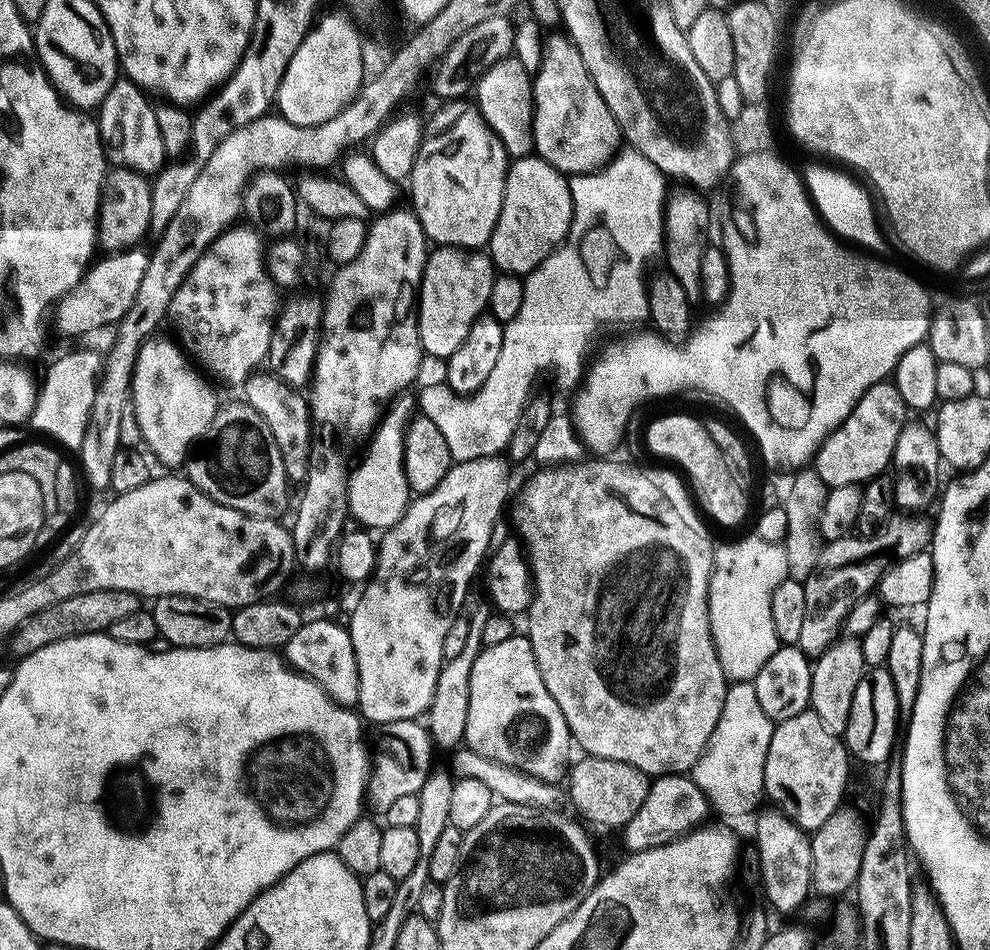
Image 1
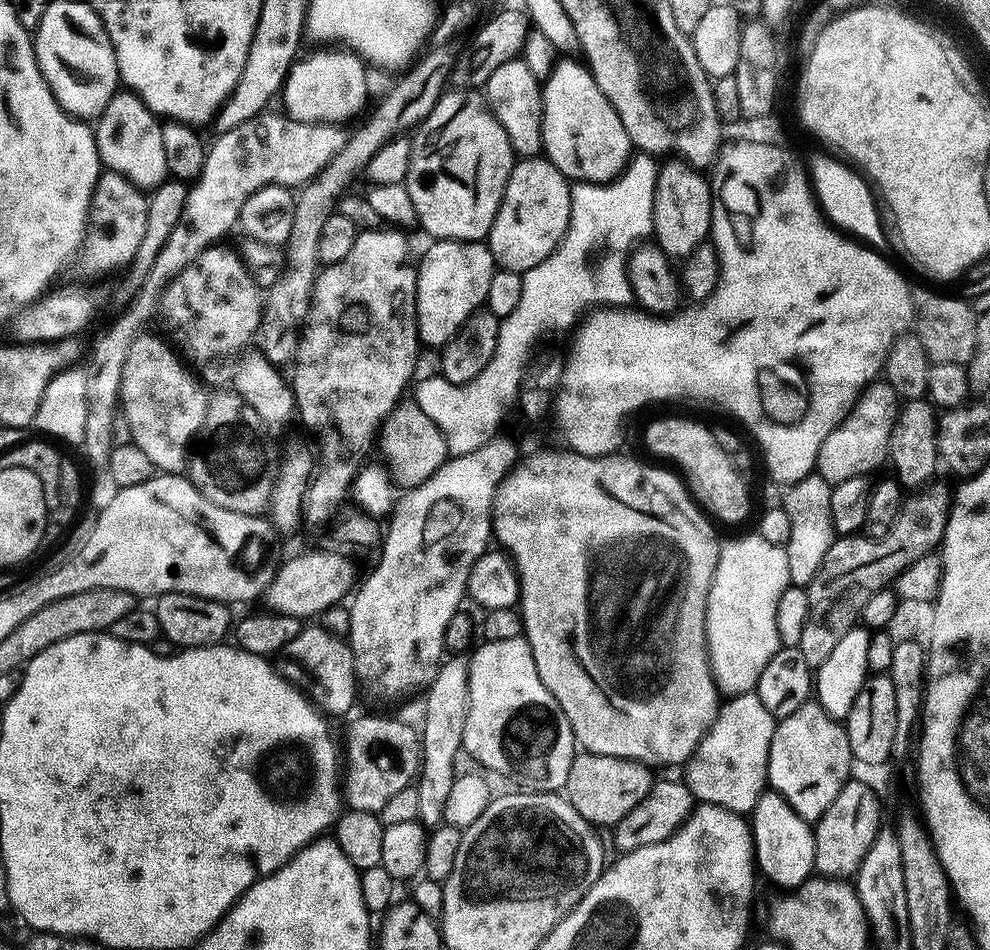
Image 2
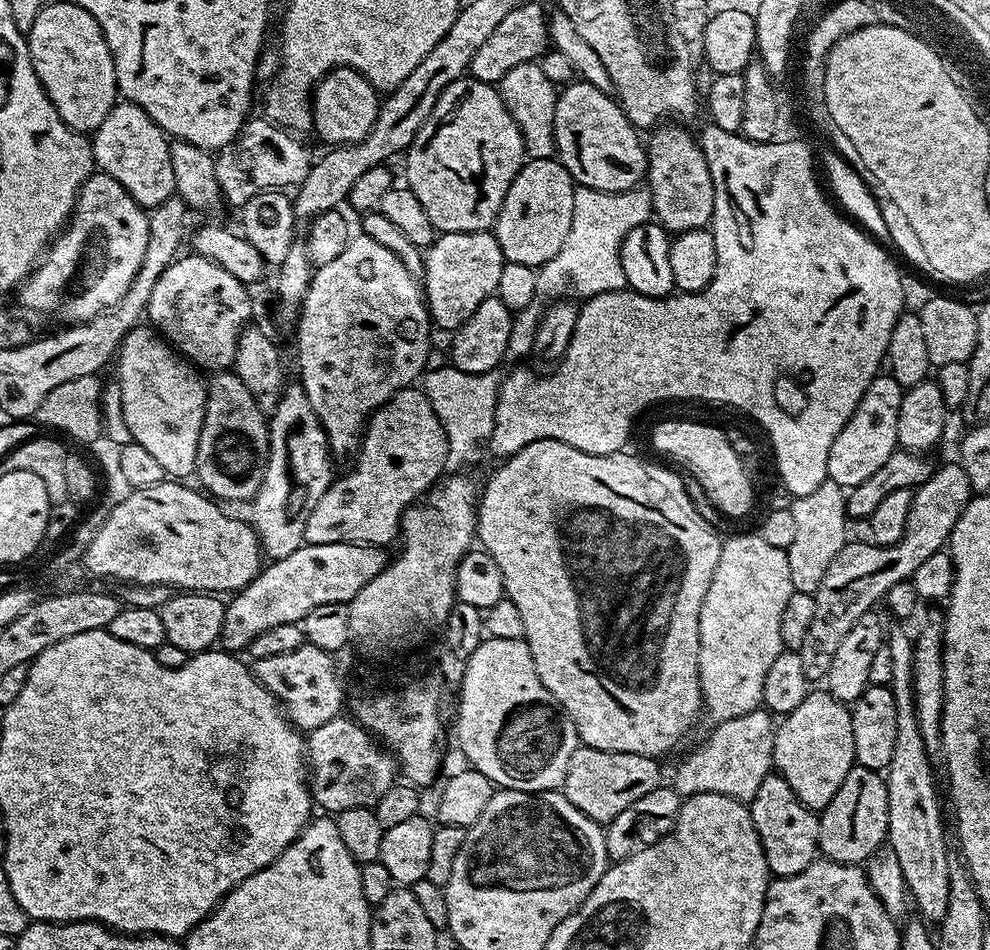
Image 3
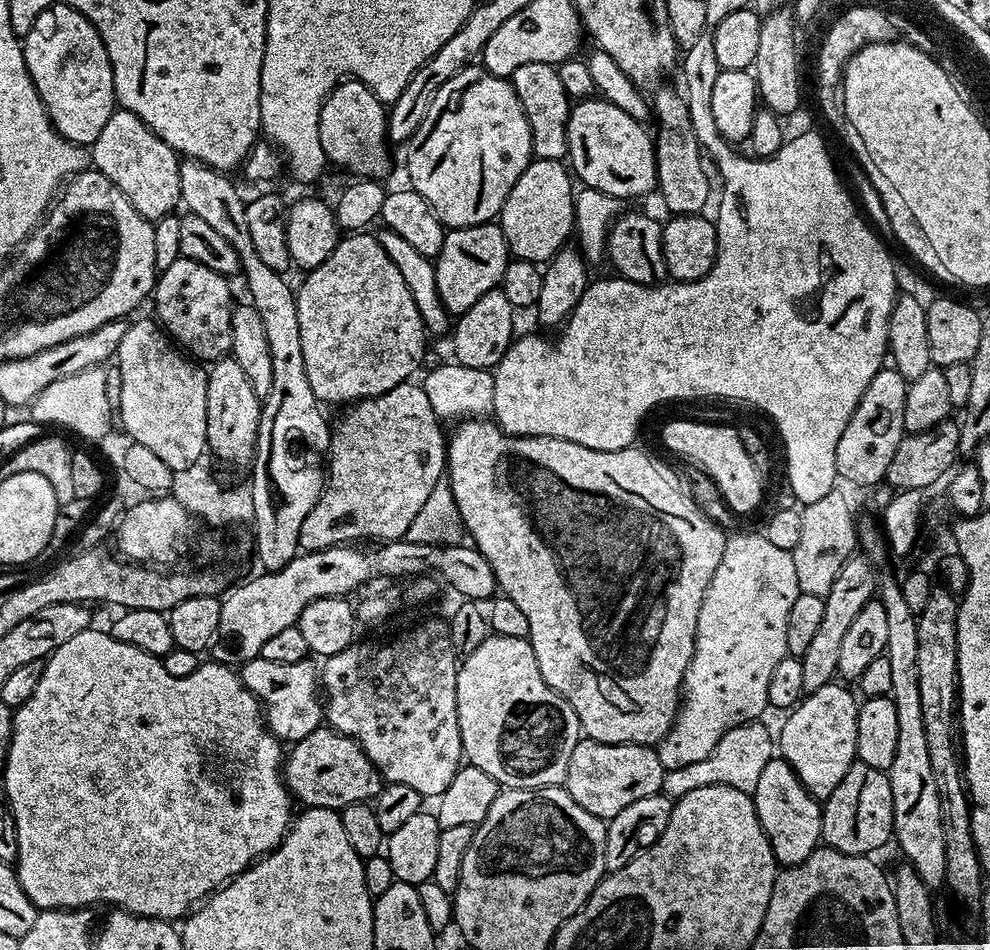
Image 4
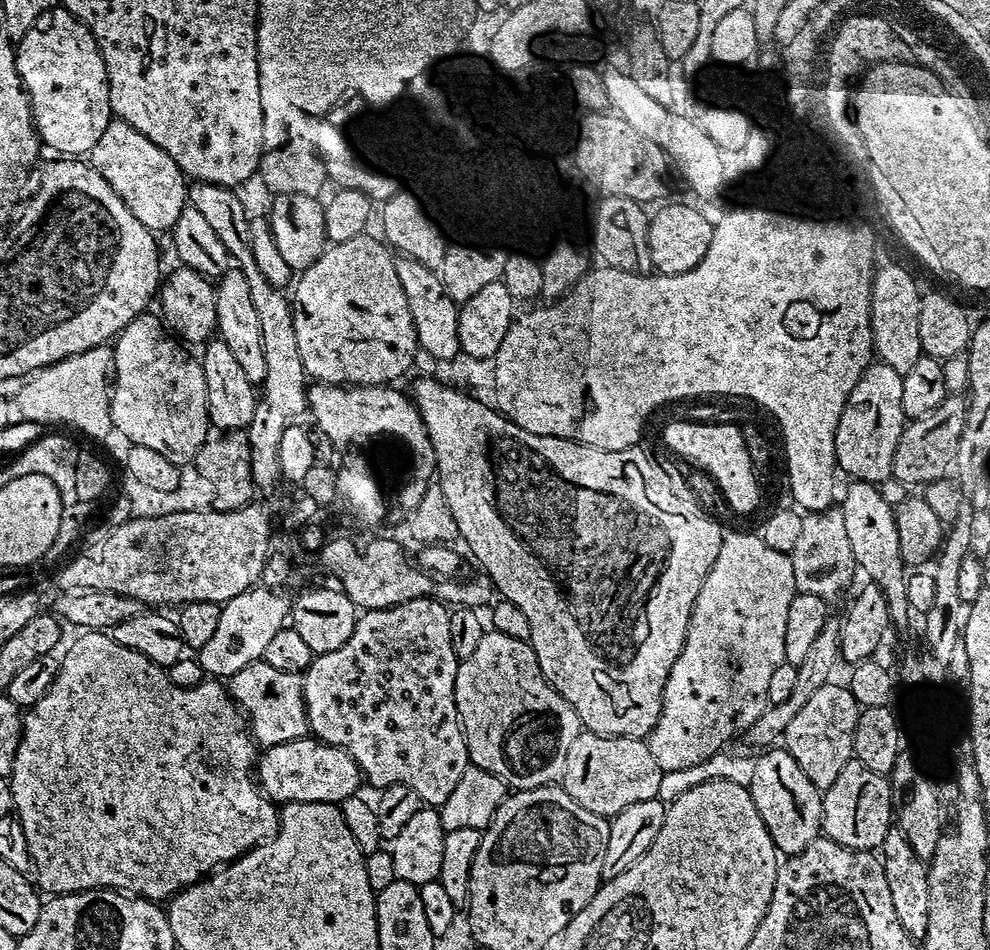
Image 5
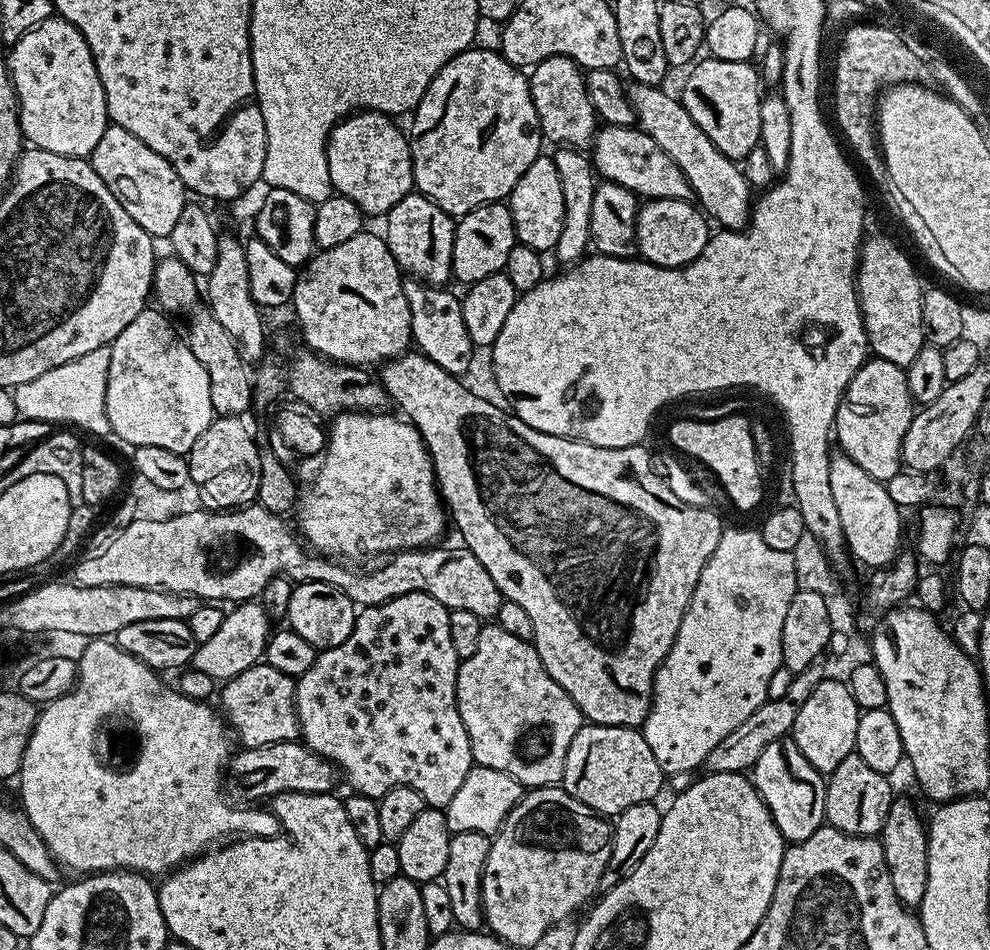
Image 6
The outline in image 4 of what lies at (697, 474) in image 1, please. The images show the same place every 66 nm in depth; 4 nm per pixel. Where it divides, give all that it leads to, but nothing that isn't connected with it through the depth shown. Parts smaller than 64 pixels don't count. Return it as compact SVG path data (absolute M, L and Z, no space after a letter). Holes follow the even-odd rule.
M672 420L664 428L664 444L676 456L697 464L716 483L720 496L736 512L752 512L764 496L757 461L746 452L735 427L703 424L700 420Z

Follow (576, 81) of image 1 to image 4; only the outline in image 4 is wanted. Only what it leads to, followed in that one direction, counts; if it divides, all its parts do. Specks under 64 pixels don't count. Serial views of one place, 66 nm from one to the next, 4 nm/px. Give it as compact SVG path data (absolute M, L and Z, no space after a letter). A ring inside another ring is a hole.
M589 98L573 103L568 114L566 160L575 179L583 187L614 196L621 202L627 202L631 196L655 193L656 146L650 132L644 127L641 121L603 98Z

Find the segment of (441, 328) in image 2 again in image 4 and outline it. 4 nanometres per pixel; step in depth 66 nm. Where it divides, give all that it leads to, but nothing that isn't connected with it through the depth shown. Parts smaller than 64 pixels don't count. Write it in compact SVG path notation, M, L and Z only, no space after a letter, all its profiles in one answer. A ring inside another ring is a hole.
M499 223L448 228L444 234L442 250L434 258L442 306L446 306L449 314L456 318L470 310L470 306L474 306L482 294L499 285L509 259L508 243Z

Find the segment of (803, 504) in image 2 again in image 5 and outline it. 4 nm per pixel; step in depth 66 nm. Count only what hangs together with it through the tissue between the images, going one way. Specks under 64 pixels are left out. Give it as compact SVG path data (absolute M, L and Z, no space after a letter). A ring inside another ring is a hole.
M839 507L824 512L807 513L794 550L789 553L797 592L814 594L827 600L844 591L857 575L858 567L845 531L844 516Z

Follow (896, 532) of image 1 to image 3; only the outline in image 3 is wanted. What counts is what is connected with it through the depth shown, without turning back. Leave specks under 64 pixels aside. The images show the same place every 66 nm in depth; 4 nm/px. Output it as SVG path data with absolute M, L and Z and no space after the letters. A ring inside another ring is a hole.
M959 462L944 464L941 468L939 465L930 479L913 491L906 530L897 544L846 543L818 583L814 593L814 618L798 650L808 681L823 681L827 677L834 663L834 653L846 634L850 634L854 622L873 611L877 607L875 604L887 597L890 586L911 580L914 570L918 570L930 554L941 551L949 543L954 526L973 495L970 478Z

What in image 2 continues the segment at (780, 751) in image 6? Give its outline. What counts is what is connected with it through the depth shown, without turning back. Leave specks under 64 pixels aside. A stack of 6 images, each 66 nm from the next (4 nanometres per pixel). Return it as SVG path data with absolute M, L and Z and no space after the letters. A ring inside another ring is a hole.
M765 790L761 794L751 810L750 827L756 867L763 879L765 876L770 883L784 888L780 890L791 890L813 875L816 867L816 833L813 825L803 820L794 810L794 806L790 806L790 802L786 802L786 798L780 796L779 792Z

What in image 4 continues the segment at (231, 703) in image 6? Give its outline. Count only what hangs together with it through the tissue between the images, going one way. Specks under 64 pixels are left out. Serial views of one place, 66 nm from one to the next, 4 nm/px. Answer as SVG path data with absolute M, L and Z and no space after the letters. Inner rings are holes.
M260 655L239 665L240 680L254 694L264 710L264 723L281 742L295 742L314 734L322 727L324 702L318 689L321 687L318 668L311 659L283 664L270 662Z

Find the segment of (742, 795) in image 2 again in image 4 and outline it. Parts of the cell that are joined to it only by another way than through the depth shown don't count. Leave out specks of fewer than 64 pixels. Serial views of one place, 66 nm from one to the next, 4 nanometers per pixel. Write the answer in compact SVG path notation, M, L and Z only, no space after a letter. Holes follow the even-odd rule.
M752 721L746 725L727 731L718 742L718 746L702 762L684 766L679 770L667 771L663 778L661 793L671 800L684 797L690 790L708 785L732 785L749 794L755 793L759 775L772 759L774 754L774 738L761 721Z

